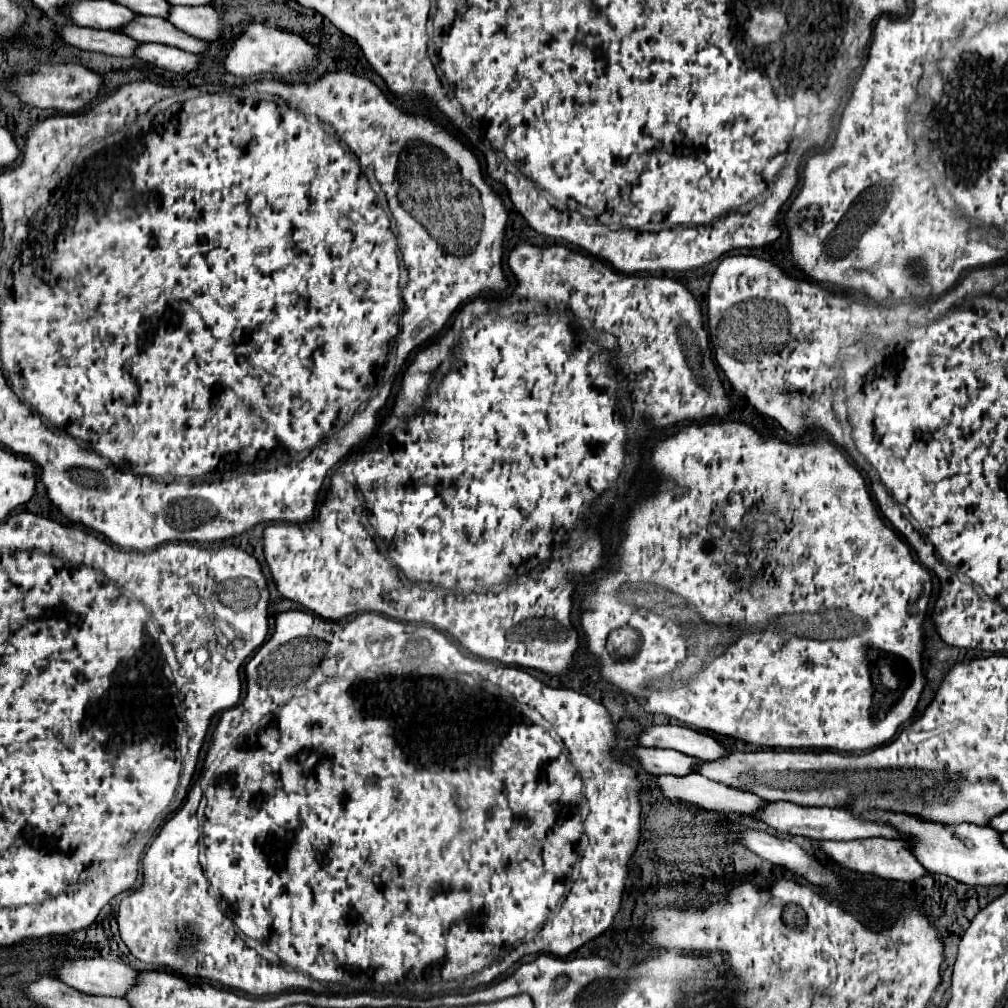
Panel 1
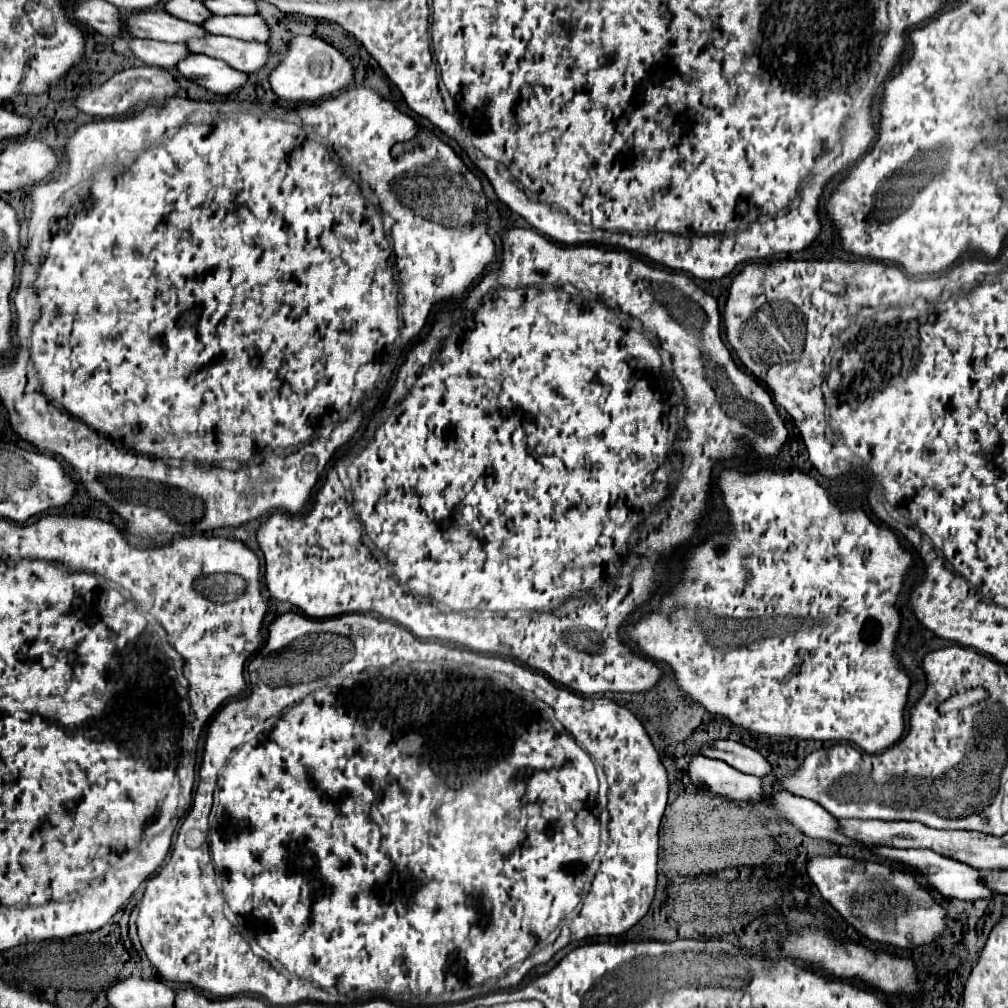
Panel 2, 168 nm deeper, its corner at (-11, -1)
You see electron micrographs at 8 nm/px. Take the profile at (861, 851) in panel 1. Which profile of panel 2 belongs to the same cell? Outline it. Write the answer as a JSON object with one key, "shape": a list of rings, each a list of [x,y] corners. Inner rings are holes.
{"shape":[[[876,847],[872,849],[872,853],[876,857],[888,859],[888,861],[902,861],[908,867],[916,867],[920,871],[920,875],[926,877],[926,881],[930,883],[930,887],[934,887],[936,891],[940,891],[944,897],[954,897],[954,899],[962,899],[962,901],[976,901],[976,899],[992,899],[994,895],[998,895],[996,891],[988,889],[984,883],[984,873],[980,869],[974,869],[966,863],[960,863],[956,859],[950,857],[942,857],[934,851],[926,851],[926,849],[892,849],[892,847]]]}

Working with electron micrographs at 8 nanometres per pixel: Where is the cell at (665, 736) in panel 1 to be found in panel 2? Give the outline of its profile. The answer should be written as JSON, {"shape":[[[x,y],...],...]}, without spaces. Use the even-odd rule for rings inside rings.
{"shape":[[[714,741],[714,743],[704,745],[700,753],[712,759],[722,759],[734,769],[748,775],[756,775],[760,779],[772,775],[772,765],[758,751],[736,741]]]}

